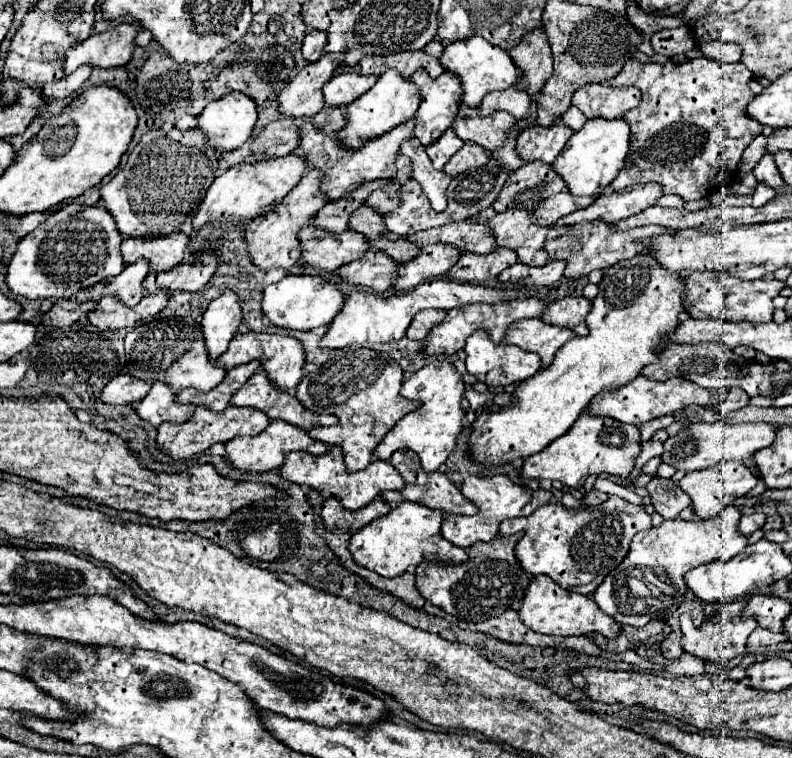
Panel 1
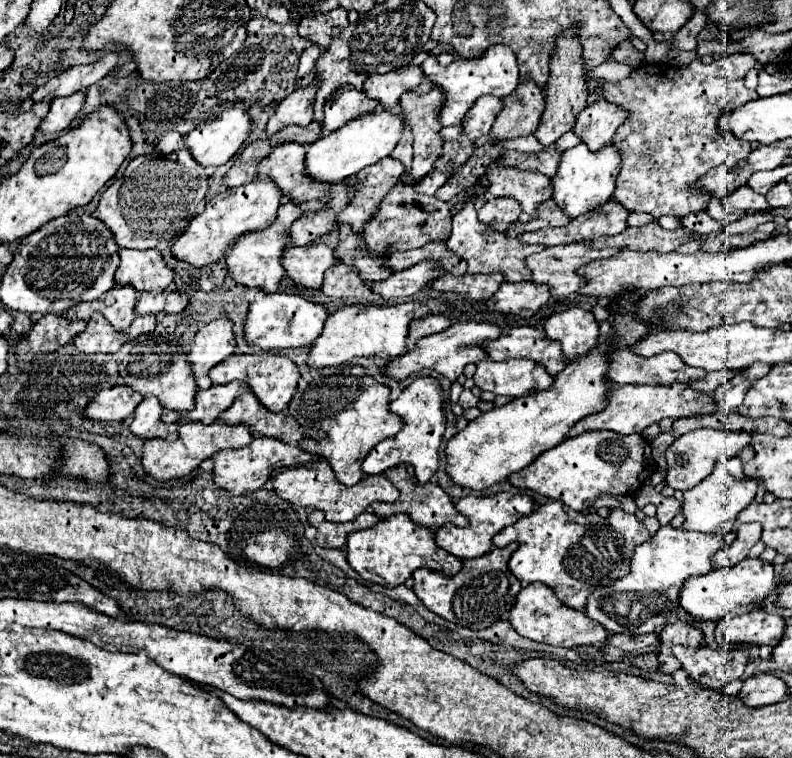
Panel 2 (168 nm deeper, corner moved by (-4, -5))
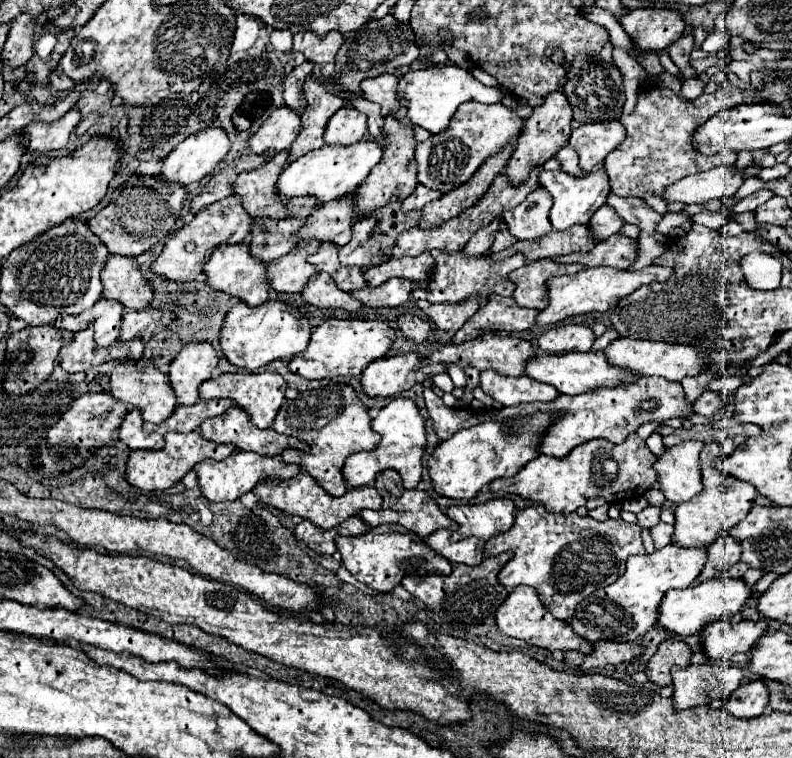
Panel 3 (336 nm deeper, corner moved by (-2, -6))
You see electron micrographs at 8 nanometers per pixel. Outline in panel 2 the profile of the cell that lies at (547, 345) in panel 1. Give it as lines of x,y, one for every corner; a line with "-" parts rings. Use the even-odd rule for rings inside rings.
533,326
505,328
499,338
485,340
481,346
485,354
495,362
507,358
529,358
545,366
551,376
559,374
565,368
561,346
557,342
551,342
543,330

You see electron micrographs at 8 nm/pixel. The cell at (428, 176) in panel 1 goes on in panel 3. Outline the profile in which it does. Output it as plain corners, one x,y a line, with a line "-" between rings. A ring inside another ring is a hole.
431,251
431,255
435,257
437,265
435,265
435,271
433,271
433,277
429,283
429,289
431,289
427,295
429,303
457,303
457,301
463,301
471,295
479,295
481,301
485,303
491,293
511,297
513,295
513,281
509,281
507,275
525,263
523,255
511,255
501,261
493,261
489,255
469,257
469,255
463,255
463,251
453,251
453,253

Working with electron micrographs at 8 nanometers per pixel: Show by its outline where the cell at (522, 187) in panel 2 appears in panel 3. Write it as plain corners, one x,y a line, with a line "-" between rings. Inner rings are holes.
539,187
523,203
519,203
513,209
507,209
503,221
509,225
509,231
517,239
537,239
553,231
549,223
551,203
553,197
549,197
549,191

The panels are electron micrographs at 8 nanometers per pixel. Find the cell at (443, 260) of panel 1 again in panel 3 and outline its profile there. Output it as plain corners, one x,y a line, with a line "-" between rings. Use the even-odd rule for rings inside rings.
389,279
381,287
363,287
353,291
351,295
369,307
397,307
407,301
409,293
411,293
411,281

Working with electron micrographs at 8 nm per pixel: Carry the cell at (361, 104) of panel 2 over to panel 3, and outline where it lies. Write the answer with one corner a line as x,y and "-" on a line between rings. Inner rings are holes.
353,105
341,107
327,123
325,129
325,143
339,145
339,143
357,143
367,133
367,115
357,111

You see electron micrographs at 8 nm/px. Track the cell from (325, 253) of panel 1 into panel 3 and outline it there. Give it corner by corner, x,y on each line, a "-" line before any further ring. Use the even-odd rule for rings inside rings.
315,239
301,241
289,255
267,263
267,275
269,275
271,287
275,291
283,291
283,293
303,291
309,277
317,273
317,267
307,263
307,257
311,253
317,253
319,247
321,247
321,243
317,243

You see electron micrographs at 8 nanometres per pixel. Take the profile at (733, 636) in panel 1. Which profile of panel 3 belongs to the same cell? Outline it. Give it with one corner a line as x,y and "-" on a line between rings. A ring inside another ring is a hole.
713,663
673,667
671,675
677,711
709,705
715,699
727,699
743,679
743,671
739,667
717,667

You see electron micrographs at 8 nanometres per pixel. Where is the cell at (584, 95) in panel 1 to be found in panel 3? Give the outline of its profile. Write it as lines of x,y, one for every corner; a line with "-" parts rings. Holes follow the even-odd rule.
613,121
583,123
573,129
569,145
579,153
579,165
583,171
593,171
603,165
607,153
611,153
625,139
625,127

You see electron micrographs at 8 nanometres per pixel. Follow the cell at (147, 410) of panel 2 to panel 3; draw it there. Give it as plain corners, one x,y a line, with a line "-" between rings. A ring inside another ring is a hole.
133,407
127,413
127,417
123,419
123,423
119,427
119,439
129,449
161,449
165,443
163,435
143,431
143,419
141,419
141,411
137,411
137,407

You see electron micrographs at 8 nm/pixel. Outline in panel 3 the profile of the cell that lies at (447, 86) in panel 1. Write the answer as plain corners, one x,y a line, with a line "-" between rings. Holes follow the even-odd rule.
387,115
385,117
385,133
387,133
387,139
379,141
379,145
383,147
383,157
377,163
377,167
373,167
373,171
369,173
369,179
365,179
365,183
361,183
361,187
355,193
359,217
371,215
375,209
383,207
389,201
397,201
397,199
403,201
417,187
417,161
415,161
417,139
415,139
415,127
409,125
407,121
399,121
393,115

